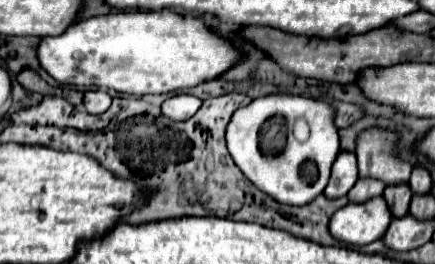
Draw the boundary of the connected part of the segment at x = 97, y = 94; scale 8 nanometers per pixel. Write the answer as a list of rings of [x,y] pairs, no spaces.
[[[100,89],[86,91],[86,95],[84,95],[84,107],[92,115],[104,113],[110,107],[110,103],[112,103],[112,97],[106,91],[100,91]]]

